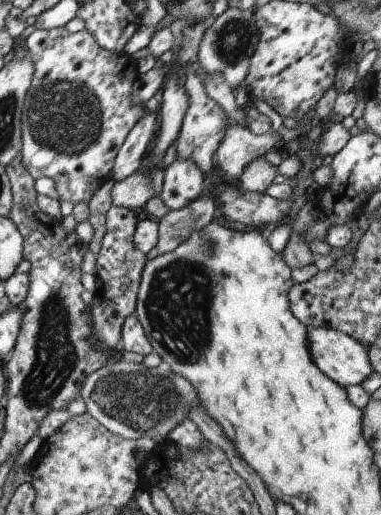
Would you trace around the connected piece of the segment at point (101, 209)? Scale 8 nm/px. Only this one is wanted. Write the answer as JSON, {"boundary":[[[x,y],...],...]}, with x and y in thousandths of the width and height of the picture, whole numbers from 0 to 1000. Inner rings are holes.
{"boundary":[[[278,346],[255,367],[241,371],[241,379],[228,392],[234,404],[228,427],[247,449],[244,460],[231,472],[231,485],[249,493],[249,497],[260,487],[265,466],[278,450],[276,416],[294,398],[286,373],[297,351],[294,346]]]}

